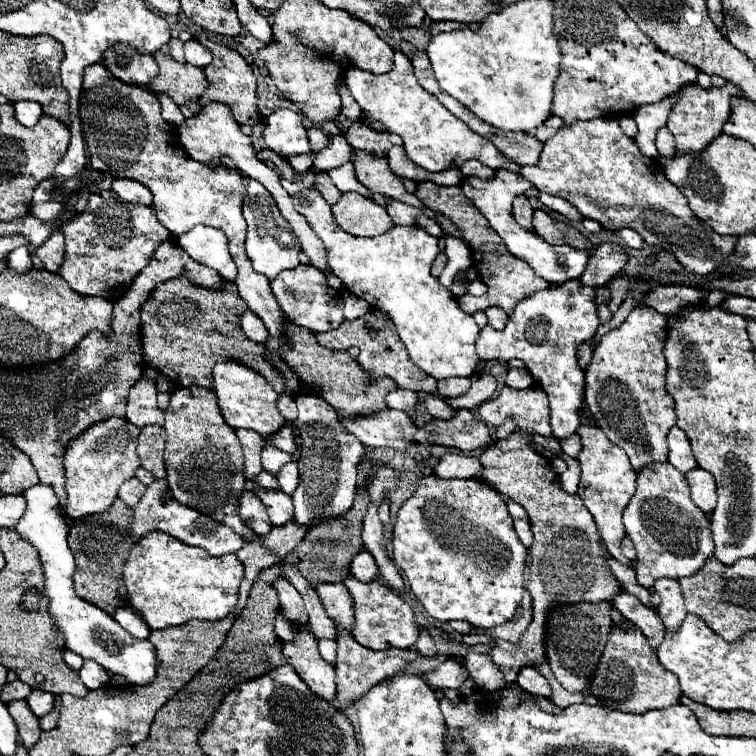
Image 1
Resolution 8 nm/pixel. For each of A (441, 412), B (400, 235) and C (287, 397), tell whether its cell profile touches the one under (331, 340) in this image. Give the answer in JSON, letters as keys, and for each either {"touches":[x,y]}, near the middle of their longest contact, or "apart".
{"A":{"touches":[428,394]},"B":{"touches":[407,352]},"C":{"touches":[376,376]}}

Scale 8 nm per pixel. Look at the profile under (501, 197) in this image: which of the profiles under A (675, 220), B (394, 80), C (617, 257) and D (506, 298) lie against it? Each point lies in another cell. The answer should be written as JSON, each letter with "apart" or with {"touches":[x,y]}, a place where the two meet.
{"A":{"touches":[526,179]},"B":{"touches":[508,169]},"C":{"touches":[585,265]},"D":{"touches":[501,237]}}

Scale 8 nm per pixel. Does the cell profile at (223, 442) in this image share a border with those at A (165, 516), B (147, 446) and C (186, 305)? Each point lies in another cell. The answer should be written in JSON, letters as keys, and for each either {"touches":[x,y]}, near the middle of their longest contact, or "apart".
{"A":{"touches":[208,516]},"B":{"touches":[163,451]},"C":{"touches":[193,385]}}

